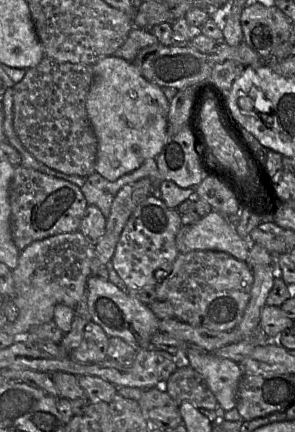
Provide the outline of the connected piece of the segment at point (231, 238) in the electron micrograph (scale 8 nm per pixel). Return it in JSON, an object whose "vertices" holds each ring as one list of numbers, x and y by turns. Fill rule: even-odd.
{"vertices":[[212,211,191,226,183,226,176,237,179,253,195,250,222,251,240,261,248,257,249,241,242,239,223,215]]}

